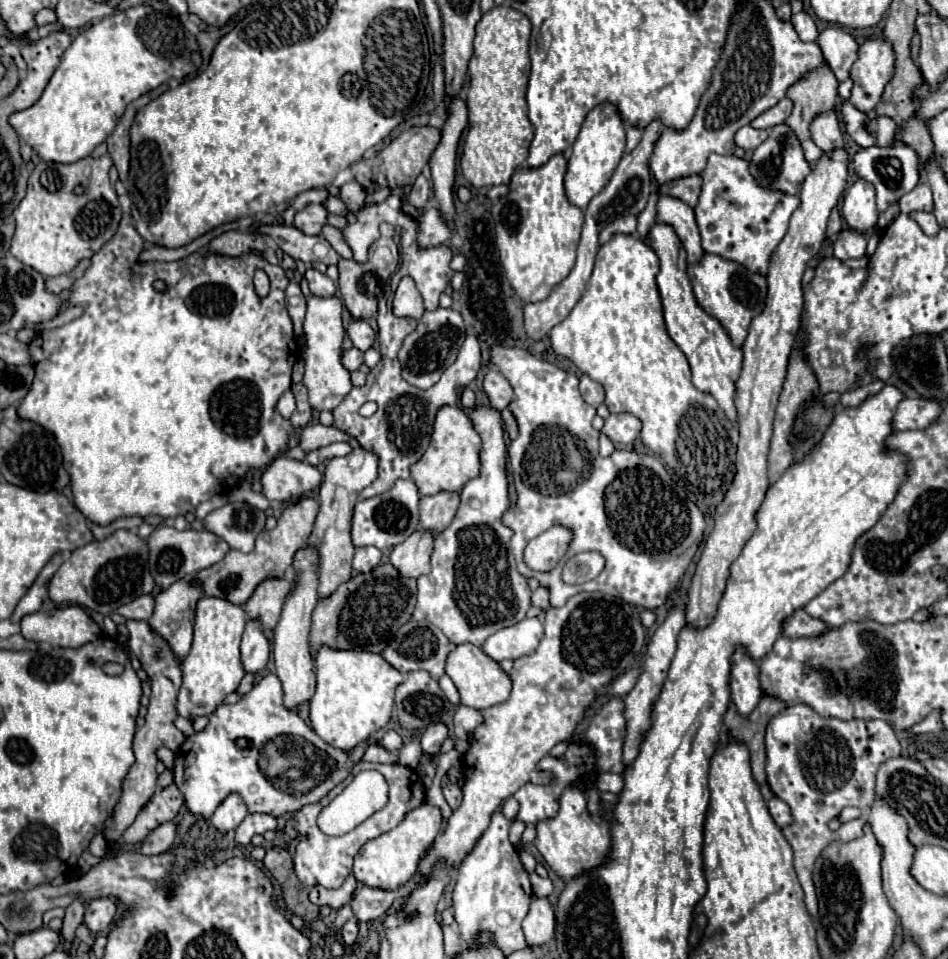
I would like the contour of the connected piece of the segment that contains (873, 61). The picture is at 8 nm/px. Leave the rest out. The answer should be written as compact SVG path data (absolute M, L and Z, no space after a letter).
M884 36L868 38L858 46L858 60L852 64L850 78L854 82L850 102L862 110L870 112L876 108L884 94L884 86L894 76L896 52L892 42Z

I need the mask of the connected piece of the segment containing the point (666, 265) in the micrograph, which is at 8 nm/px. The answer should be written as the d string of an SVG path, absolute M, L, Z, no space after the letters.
M654 222L654 226L648 232L648 240L660 258L660 272L656 276L656 284L658 284L658 292L662 298L664 322L666 322L670 338L678 344L678 348L686 354L690 362L692 384L700 388L702 392L712 394L716 402L720 404L720 408L726 412L726 416L732 422L736 422L736 408L734 408L732 398L734 398L734 384L742 368L742 350L734 348L732 342L728 340L726 330L720 326L720 322L708 316L698 306L694 292L692 292L692 284L686 274L686 252L674 228L664 222Z

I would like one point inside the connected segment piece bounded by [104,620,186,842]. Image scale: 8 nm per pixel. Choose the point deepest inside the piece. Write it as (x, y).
(157, 658)

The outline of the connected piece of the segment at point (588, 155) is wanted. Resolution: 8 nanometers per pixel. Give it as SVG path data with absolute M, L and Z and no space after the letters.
M610 102L598 104L596 108L592 108L588 112L588 116L582 124L582 130L572 146L572 154L568 158L568 170L566 170L566 178L564 178L568 200L574 206L584 210L588 206L588 202L608 184L624 150L626 150L626 124L622 120L620 110Z

